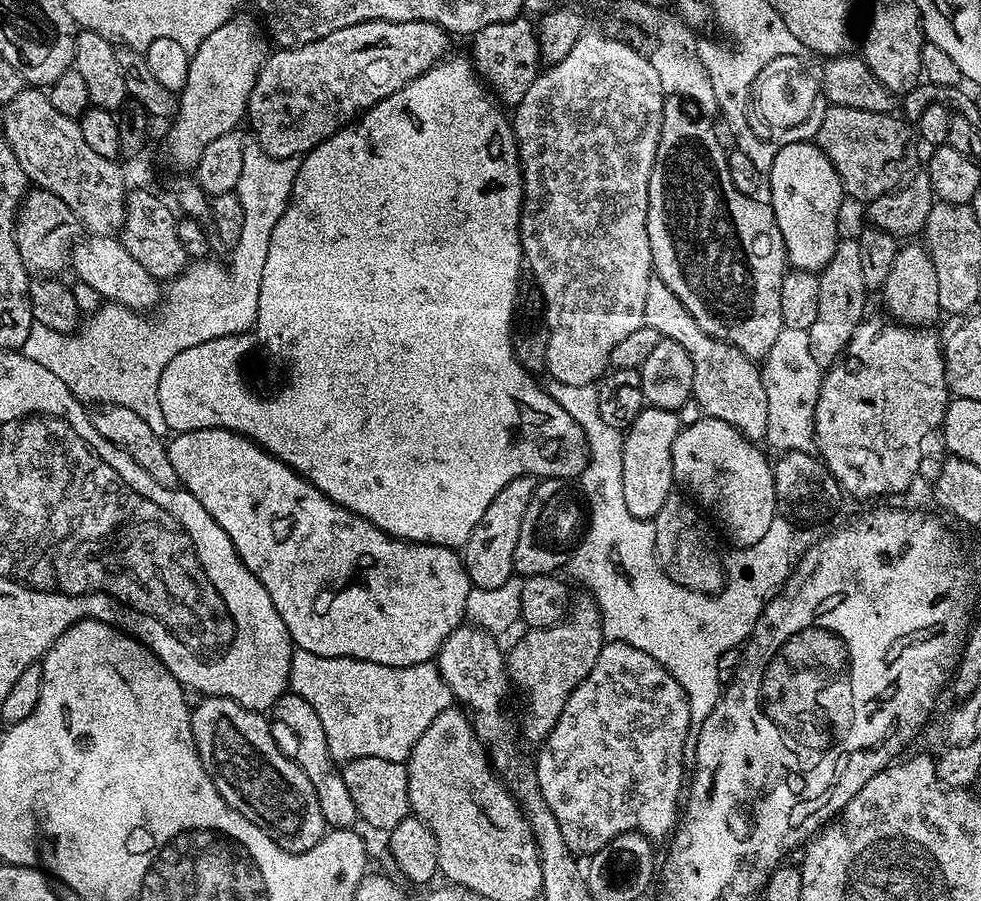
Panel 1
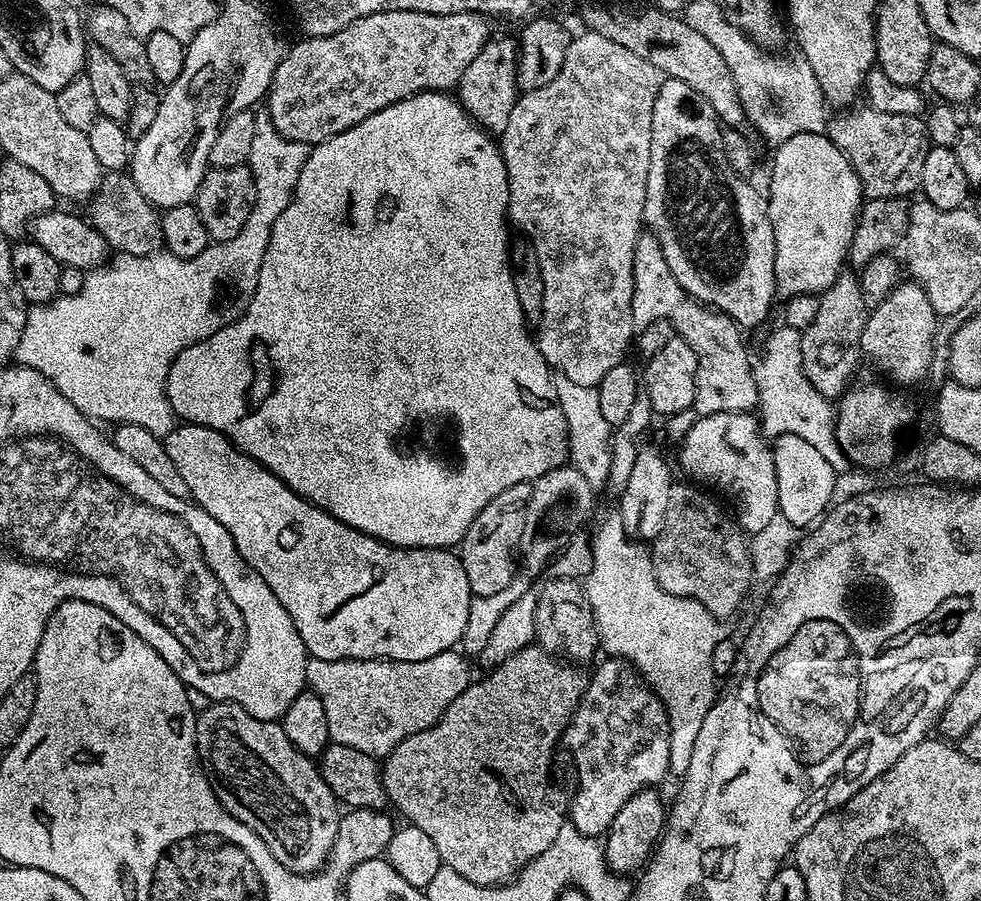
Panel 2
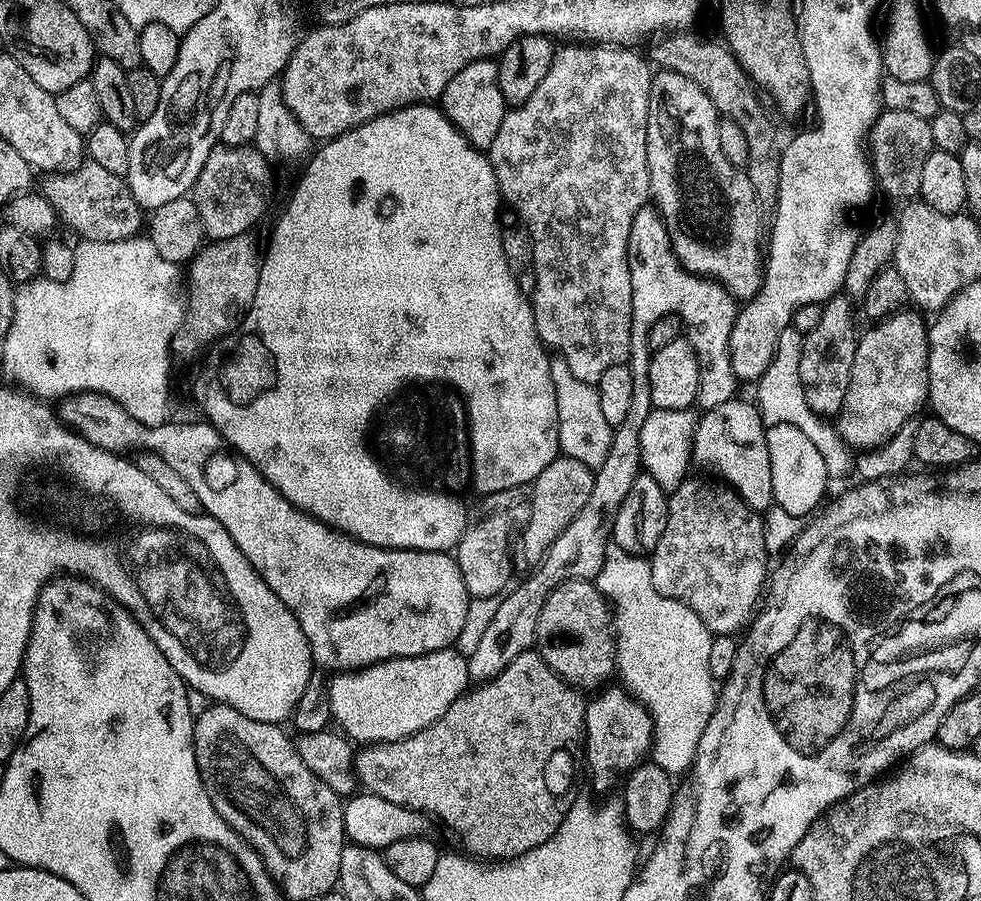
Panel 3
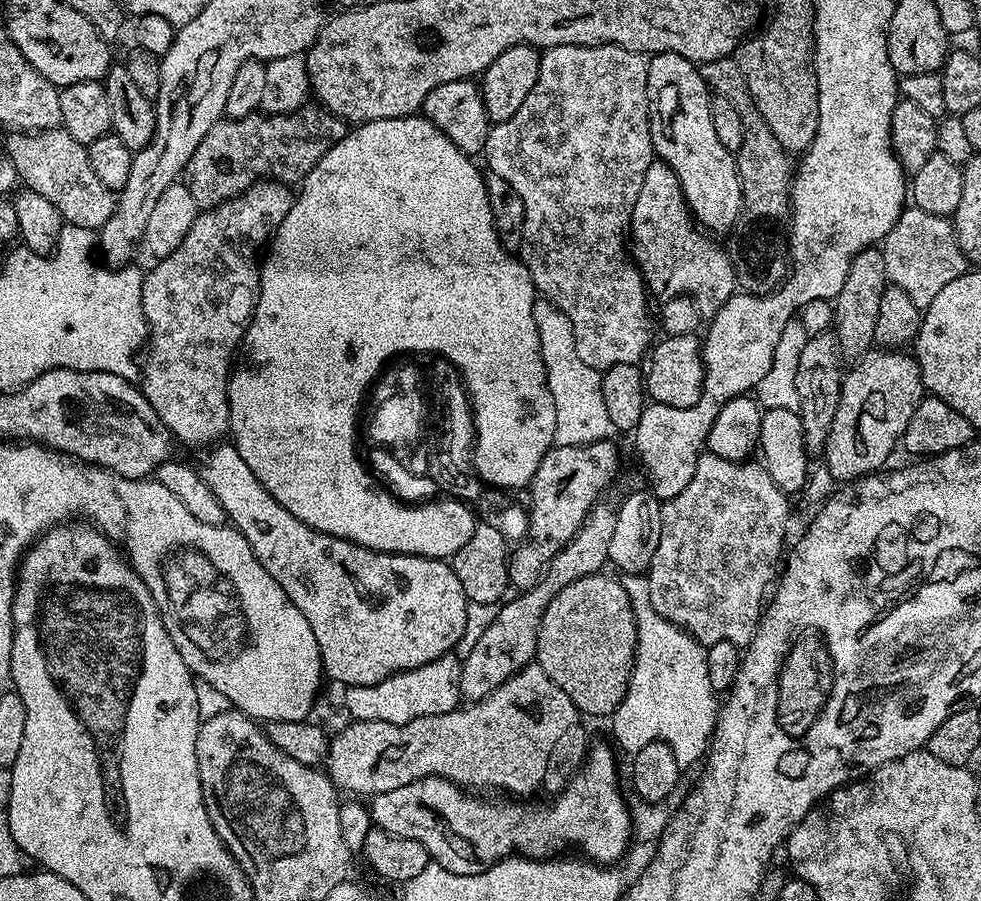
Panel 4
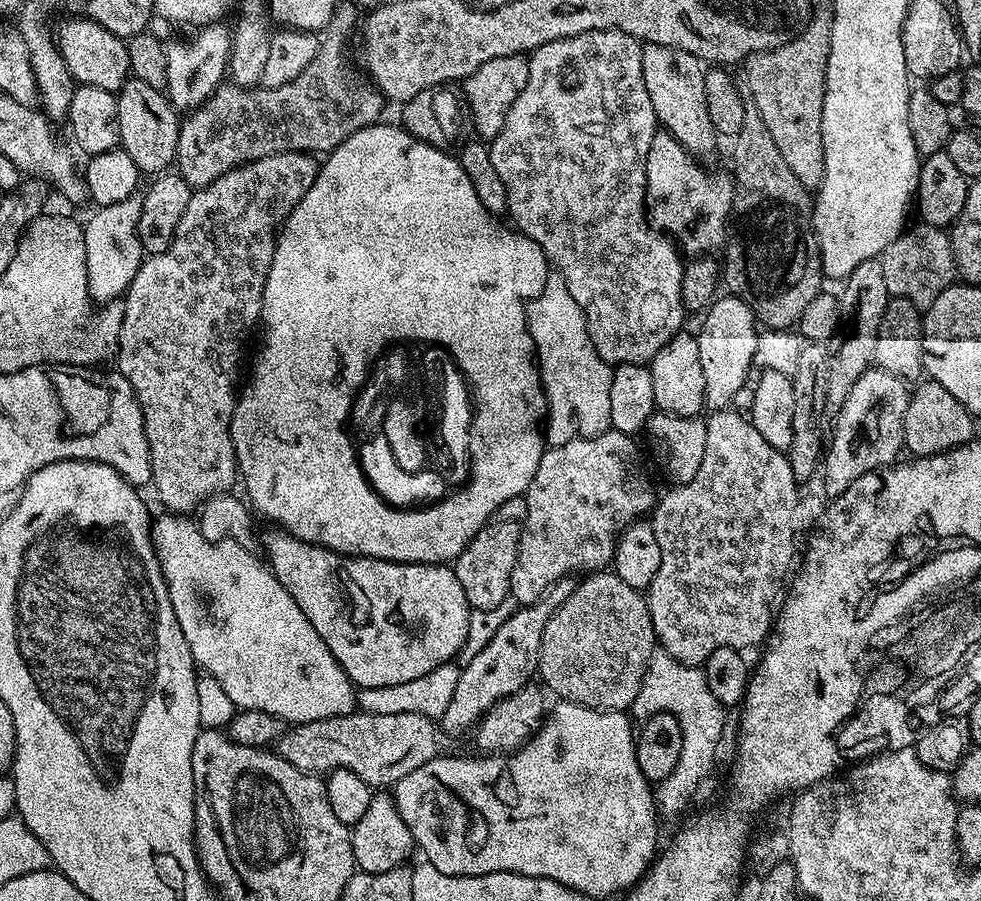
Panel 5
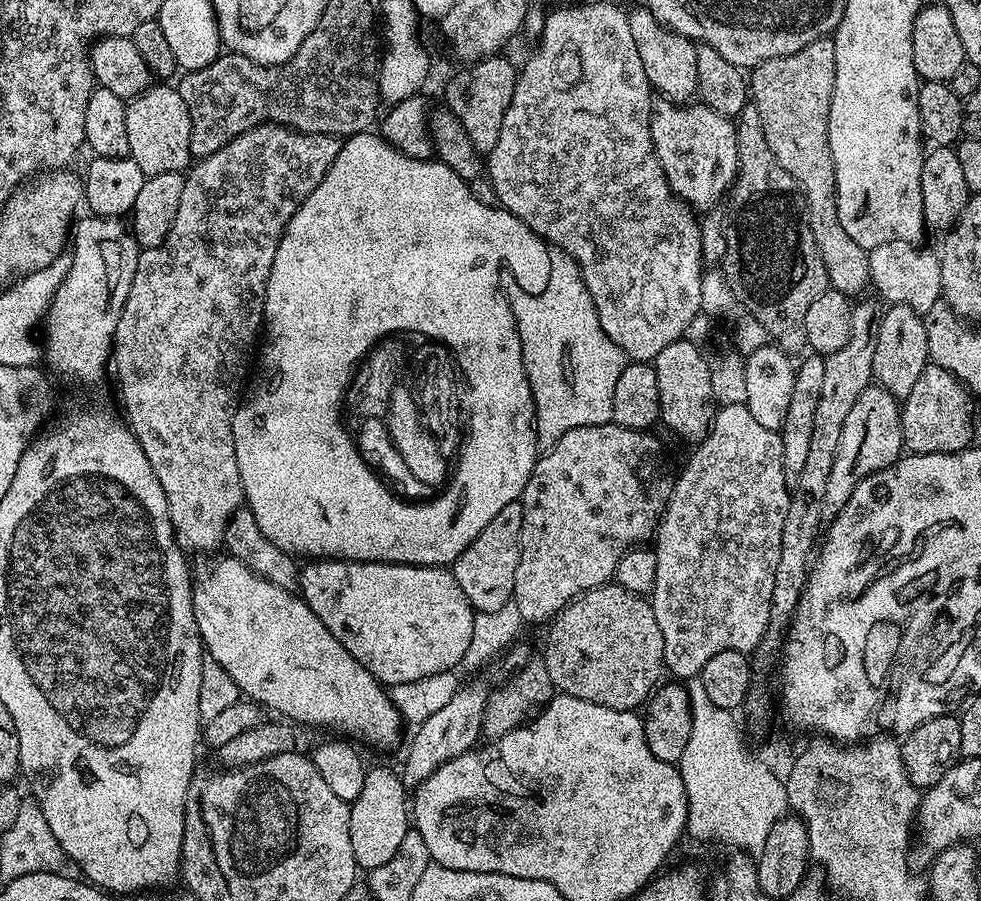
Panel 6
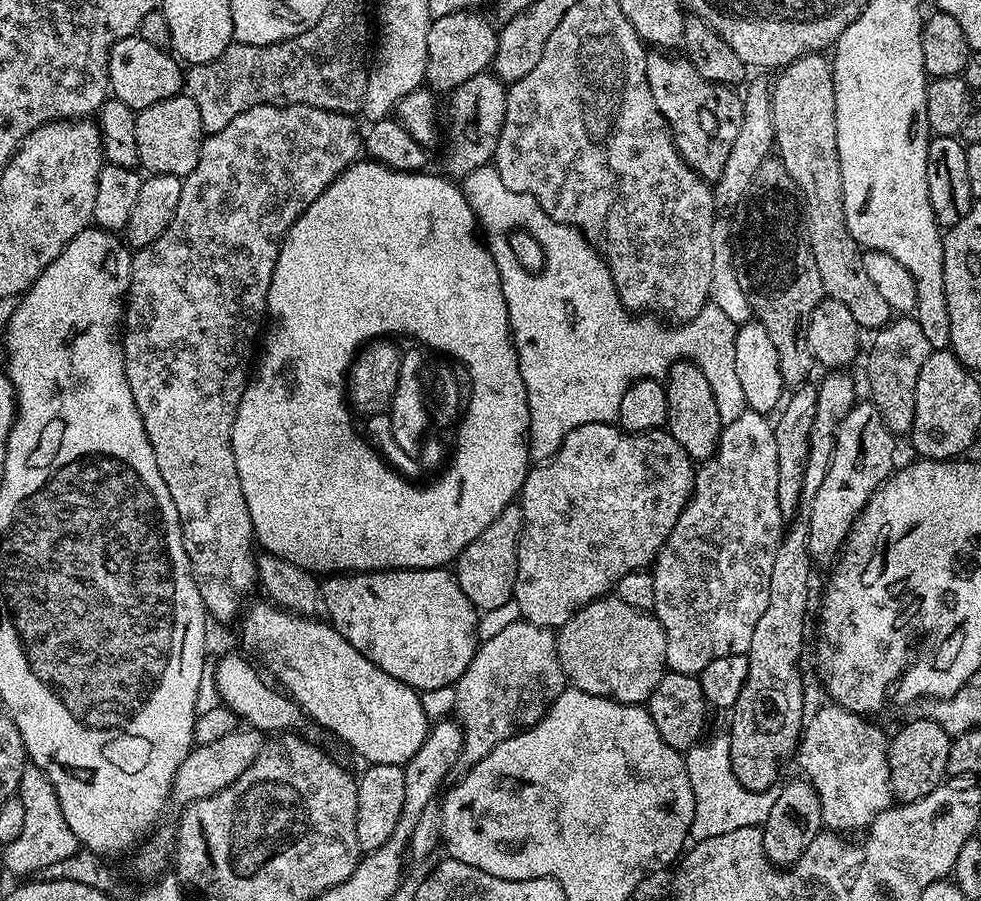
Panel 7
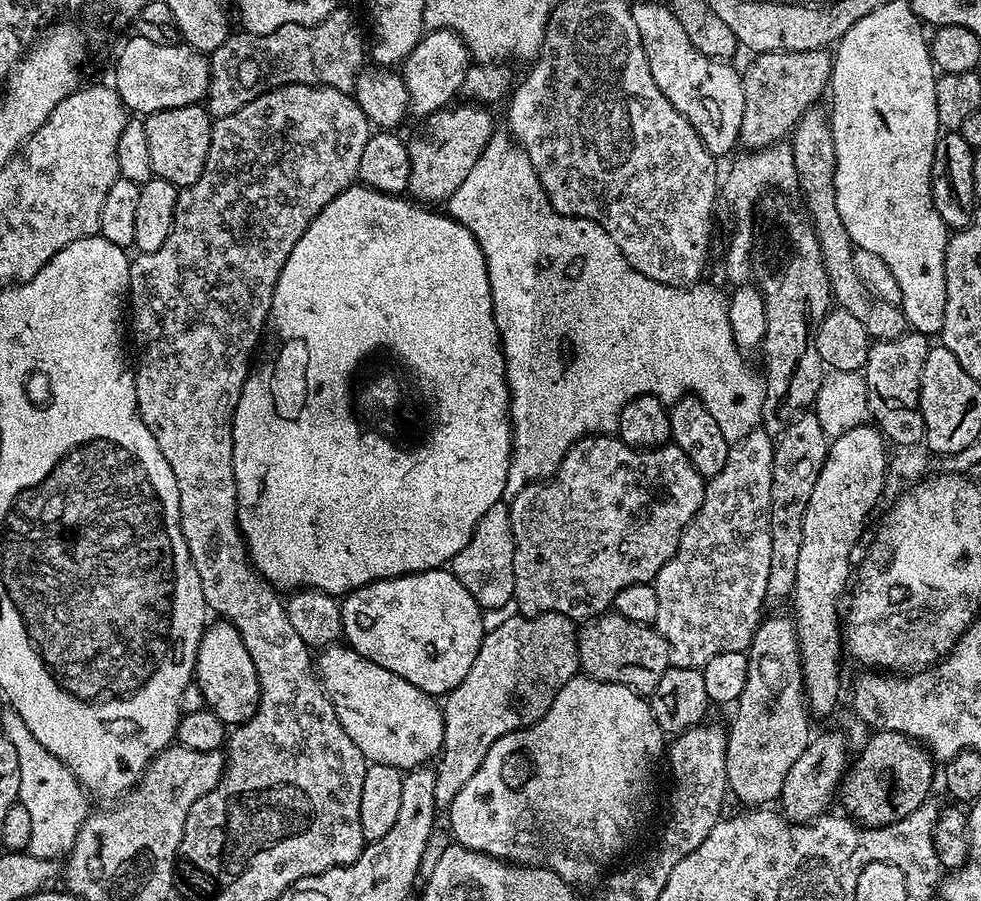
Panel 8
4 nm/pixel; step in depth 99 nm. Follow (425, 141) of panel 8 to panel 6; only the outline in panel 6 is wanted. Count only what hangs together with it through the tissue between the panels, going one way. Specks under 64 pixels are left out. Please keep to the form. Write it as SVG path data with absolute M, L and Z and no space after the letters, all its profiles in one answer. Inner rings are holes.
M504 54L485 56L483 60L469 63L465 68L468 69L458 73L449 82L446 104L462 122L462 126L466 126L466 134L470 134L474 150L487 154L494 150L494 142L498 142L498 133L502 131L502 118L510 106L510 98L514 98L518 68Z

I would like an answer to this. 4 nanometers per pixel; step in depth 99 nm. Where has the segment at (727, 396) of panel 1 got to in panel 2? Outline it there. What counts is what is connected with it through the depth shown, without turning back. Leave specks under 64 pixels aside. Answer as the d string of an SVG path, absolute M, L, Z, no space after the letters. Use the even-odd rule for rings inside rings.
M641 231L638 242L634 246L634 302L632 303L632 326L639 330L650 326L650 322L665 320L670 322L673 333L683 338L694 350L698 358L698 374L696 375L696 402L694 412L697 417L723 412L752 412L759 402L756 389L753 361L748 361L748 348L744 345L742 329L724 312L715 311L694 299L682 286L678 286L678 278L670 274L670 266L666 266L666 258L658 246L658 238L651 232Z

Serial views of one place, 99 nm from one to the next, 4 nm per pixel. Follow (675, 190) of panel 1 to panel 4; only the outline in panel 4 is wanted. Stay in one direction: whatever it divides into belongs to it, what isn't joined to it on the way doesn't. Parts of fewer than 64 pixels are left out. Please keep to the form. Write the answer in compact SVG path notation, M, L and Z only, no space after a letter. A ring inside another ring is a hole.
M657 52L648 60L648 121L652 131L652 151L668 164L679 178L684 200L693 214L693 219L709 233L724 232L740 219L742 186L736 169L736 157L722 146L714 131L712 96L708 83L702 78L699 67L682 54Z

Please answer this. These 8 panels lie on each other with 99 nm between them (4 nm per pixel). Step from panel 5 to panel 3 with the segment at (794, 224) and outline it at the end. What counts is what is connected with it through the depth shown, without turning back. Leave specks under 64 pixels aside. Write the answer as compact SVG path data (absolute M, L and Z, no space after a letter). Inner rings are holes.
M670 34L657 39L657 44L652 48L652 56L650 55L651 63L660 64L656 66L670 72L686 74L686 78L698 82L698 87L704 91L706 98L714 102L717 113L742 126L742 134L746 134L746 143L750 150L747 167L753 168L753 173L765 172L766 175L775 177L780 170L782 148L779 143L776 145L776 128L772 125L767 110L760 105L760 100L756 97L758 92L752 79L742 70L727 44L715 44L712 40L699 40L696 36L688 35L692 34Z

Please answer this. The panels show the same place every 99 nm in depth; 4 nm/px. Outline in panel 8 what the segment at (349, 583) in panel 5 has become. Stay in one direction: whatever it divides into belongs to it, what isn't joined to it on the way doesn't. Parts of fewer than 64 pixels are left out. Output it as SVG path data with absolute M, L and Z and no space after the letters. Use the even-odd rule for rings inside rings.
M447 567L364 584L343 597L340 613L344 627L342 636L347 647L362 654L362 658L370 658L370 662L378 662L382 670L406 678L410 686L418 686L418 690L433 698L447 696L466 674L470 674L470 666L474 666L474 658L478 658L478 650L484 641L482 609Z

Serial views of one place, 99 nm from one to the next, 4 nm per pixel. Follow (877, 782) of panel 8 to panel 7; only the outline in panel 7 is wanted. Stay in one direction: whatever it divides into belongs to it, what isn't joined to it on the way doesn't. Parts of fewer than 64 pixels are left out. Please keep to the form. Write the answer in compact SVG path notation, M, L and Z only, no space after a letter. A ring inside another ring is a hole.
M927 718L912 720L900 733L891 737L888 746L888 766L892 795L900 804L909 804L934 790L948 776L948 759L952 736L938 722Z

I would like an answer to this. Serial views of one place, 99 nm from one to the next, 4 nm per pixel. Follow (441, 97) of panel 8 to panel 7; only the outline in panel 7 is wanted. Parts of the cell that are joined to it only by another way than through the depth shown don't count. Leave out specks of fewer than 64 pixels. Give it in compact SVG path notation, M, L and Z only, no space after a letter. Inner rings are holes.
M465 10L433 19L430 35L426 38L426 80L437 93L451 92L459 84L466 82L466 78L474 78L491 65L493 57L496 56L498 32L495 27L492 29L491 22L483 16L484 14L480 10Z

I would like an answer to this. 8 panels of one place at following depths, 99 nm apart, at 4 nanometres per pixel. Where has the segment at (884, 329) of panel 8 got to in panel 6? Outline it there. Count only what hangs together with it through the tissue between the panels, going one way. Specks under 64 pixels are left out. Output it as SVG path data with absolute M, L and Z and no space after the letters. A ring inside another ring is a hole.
M821 38L810 42L810 46L802 46L794 54L786 54L782 58L763 60L757 68L750 72L750 100L756 105L758 118L762 118L762 130L766 134L766 142L770 142L770 150L774 150L774 158L800 184L804 192L804 201L808 207L808 225L814 234L814 242L820 251L822 266L826 266L826 274L831 288L838 290L843 296L856 298L865 287L869 287L870 266L868 252L858 242L854 242L842 224L838 222L838 206L836 205L836 175L834 174L834 158L830 154L830 138L828 137L828 115L830 102L834 94L834 78L836 77L836 42L832 38Z

